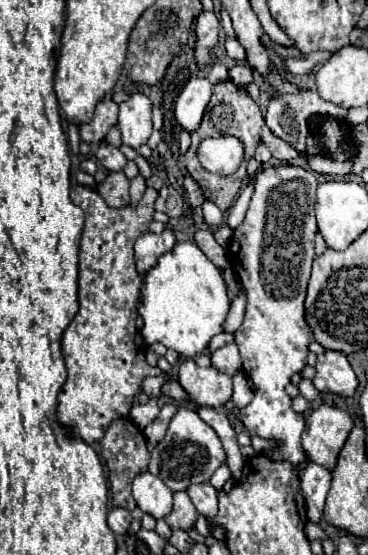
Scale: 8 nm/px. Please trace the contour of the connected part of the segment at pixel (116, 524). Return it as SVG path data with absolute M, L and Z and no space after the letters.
M112 508L110 514L108 514L108 526L112 528L114 534L124 536L128 532L128 528L130 528L130 522L132 522L132 516L124 508Z

